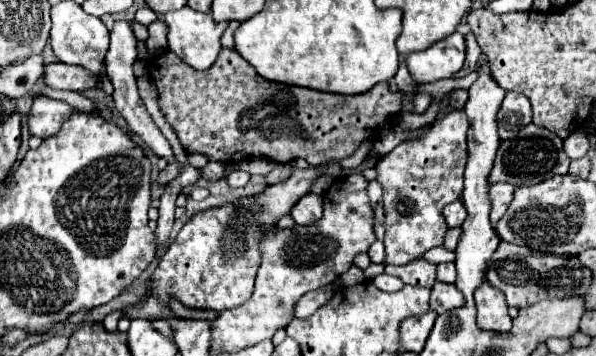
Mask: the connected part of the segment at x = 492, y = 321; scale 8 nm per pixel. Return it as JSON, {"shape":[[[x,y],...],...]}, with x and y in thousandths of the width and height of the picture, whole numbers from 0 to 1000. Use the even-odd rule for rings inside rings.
{"shape":[[[812,789],[799,823],[799,862],[802,862],[802,919],[815,930],[832,930],[832,935],[849,935],[859,919],[859,896],[852,885],[852,857],[842,834],[842,817],[832,806],[819,801]]]}

